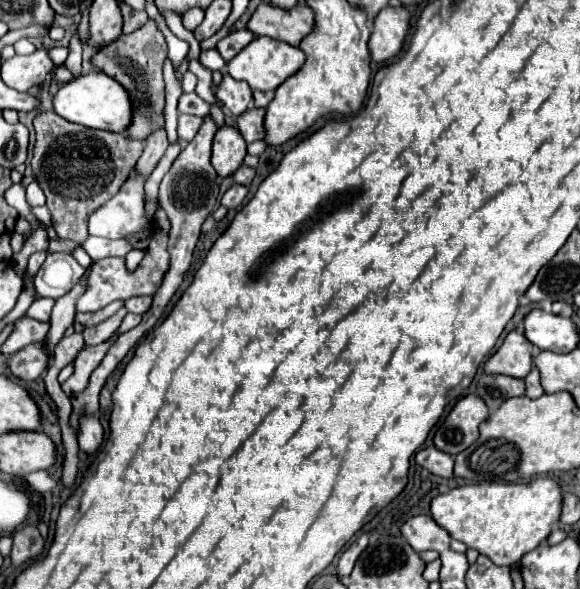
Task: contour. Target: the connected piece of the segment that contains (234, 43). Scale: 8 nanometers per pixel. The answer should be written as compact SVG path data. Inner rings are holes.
M236 30L236 32L230 32L224 40L220 40L220 42L216 44L216 48L218 48L218 52L222 54L222 58L228 62L228 60L232 60L242 48L246 48L254 38L256 38L256 36L254 36L250 30Z

